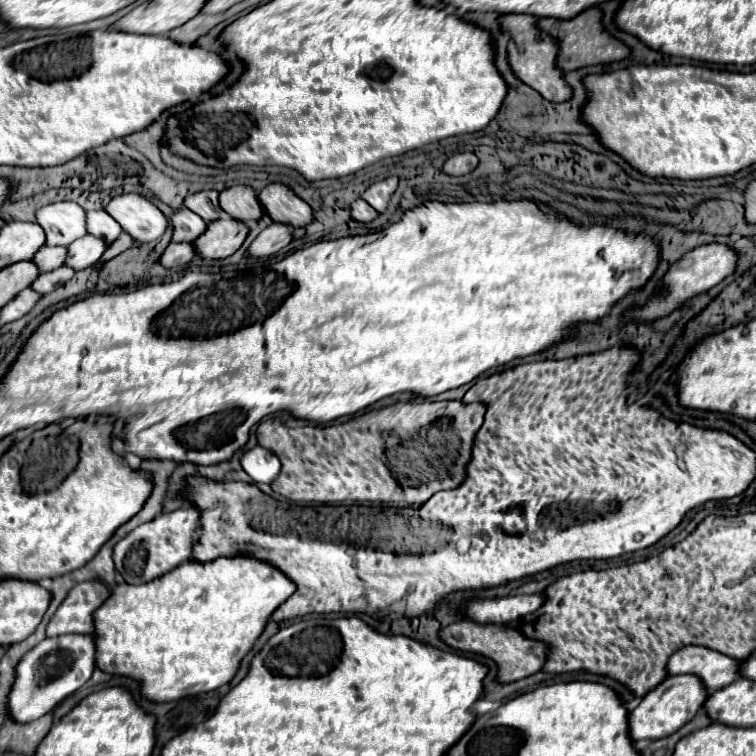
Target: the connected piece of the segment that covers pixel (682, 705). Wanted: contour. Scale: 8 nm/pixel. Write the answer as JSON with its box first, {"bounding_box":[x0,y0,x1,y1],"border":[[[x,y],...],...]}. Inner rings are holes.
{"bounding_box":[628,675,706,741],"border":[[[678,675],[678,677],[666,677],[658,687],[654,687],[642,701],[640,705],[630,711],[628,715],[628,731],[632,741],[640,739],[662,739],[666,735],[672,735],[682,727],[682,723],[688,723],[696,711],[702,707],[706,699],[706,689],[702,687],[698,677],[692,675]]]}

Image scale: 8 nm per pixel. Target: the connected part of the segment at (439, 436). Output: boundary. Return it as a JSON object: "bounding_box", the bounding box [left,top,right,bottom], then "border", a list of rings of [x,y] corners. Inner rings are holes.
{"bounding_box":[256,401,486,506],"border":[[[440,401],[440,403],[396,403],[386,409],[370,411],[354,417],[348,423],[332,427],[296,427],[288,429],[280,419],[264,419],[256,429],[258,445],[278,455],[282,471],[272,483],[272,489],[280,493],[291,504],[300,506],[326,504],[354,504],[363,501],[380,503],[408,503],[424,505],[434,493],[442,489],[458,487],[466,477],[466,465],[478,429],[482,427],[486,407],[482,403],[464,405],[462,401]],[[438,469],[448,469],[450,487],[438,477]]]}

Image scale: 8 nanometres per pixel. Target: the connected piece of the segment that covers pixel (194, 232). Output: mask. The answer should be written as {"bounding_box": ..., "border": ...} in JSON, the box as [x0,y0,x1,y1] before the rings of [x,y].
{"bounding_box":[172,207,206,243],"border":[[[182,207],[172,215],[172,225],[174,225],[174,233],[172,233],[172,241],[186,241],[192,243],[196,237],[200,237],[206,231],[206,223],[204,219],[198,219],[198,215],[194,215],[190,209]]]}

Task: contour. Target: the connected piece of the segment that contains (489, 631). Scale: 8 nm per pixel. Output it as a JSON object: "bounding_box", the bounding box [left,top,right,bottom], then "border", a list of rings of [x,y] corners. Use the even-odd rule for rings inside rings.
{"bounding_box":[438,621,546,683],"border":[[[456,621],[450,623],[448,627],[440,629],[438,637],[448,645],[458,651],[468,651],[476,655],[484,655],[498,665],[498,683],[514,683],[518,679],[524,679],[536,671],[542,669],[544,659],[546,659],[546,645],[540,641],[530,641],[526,639],[518,629],[508,629],[504,625],[476,625],[472,621]]]}

